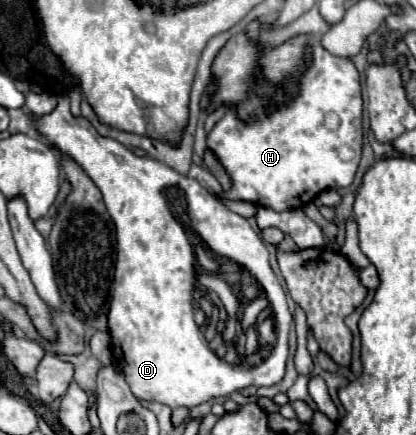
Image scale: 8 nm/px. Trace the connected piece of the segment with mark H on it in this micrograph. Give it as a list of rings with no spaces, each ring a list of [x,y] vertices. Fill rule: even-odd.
[[[301,34],[295,38],[289,38],[279,48],[273,48],[271,52],[265,52],[261,60],[261,68],[267,80],[281,86],[283,78],[297,70],[301,64],[301,48],[305,44],[313,46],[313,64],[301,78],[301,92],[299,96],[279,110],[271,112],[265,118],[257,118],[251,124],[243,124],[237,120],[235,110],[227,110],[225,116],[215,124],[215,128],[207,136],[207,146],[217,154],[219,162],[223,164],[225,172],[231,178],[231,188],[227,192],[219,192],[217,198],[227,200],[245,200],[257,206],[273,208],[275,212],[291,210],[291,208],[303,208],[309,204],[319,192],[327,188],[345,188],[353,182],[353,176],[357,172],[359,160],[361,160],[361,144],[363,144],[363,130],[361,130],[361,112],[363,112],[363,100],[361,100],[361,86],[359,86],[359,72],[355,64],[349,58],[337,58],[329,52],[323,52],[321,44],[313,42],[311,34]],[[335,112],[335,128],[329,126],[327,116]],[[349,148],[355,156],[345,158],[341,156],[341,150]]]

